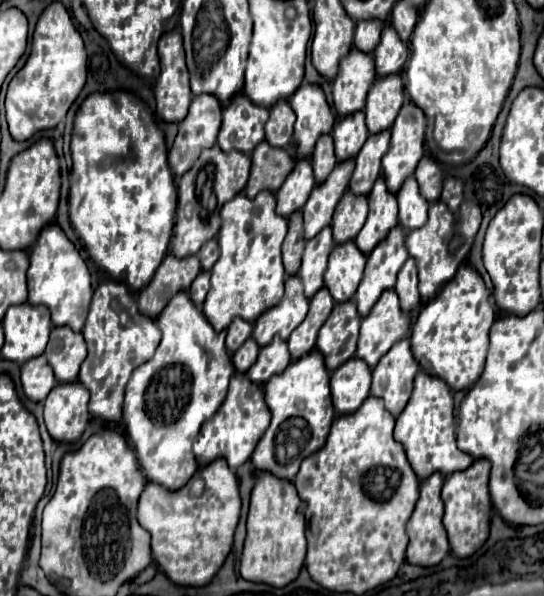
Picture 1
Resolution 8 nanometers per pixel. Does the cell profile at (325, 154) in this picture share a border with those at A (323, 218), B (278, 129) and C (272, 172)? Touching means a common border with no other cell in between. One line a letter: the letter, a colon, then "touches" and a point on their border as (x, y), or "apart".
A: touches (328, 174)
B: apart
C: apart

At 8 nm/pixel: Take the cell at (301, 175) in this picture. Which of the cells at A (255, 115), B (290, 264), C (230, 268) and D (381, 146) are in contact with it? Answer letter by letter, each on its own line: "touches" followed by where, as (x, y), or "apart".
A: apart
B: touches (293, 212)
C: touches (275, 207)
D: apart

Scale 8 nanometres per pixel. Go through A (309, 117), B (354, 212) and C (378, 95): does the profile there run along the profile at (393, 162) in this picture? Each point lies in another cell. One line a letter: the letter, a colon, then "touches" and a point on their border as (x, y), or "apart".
A: apart
B: apart
C: touches (397, 113)

